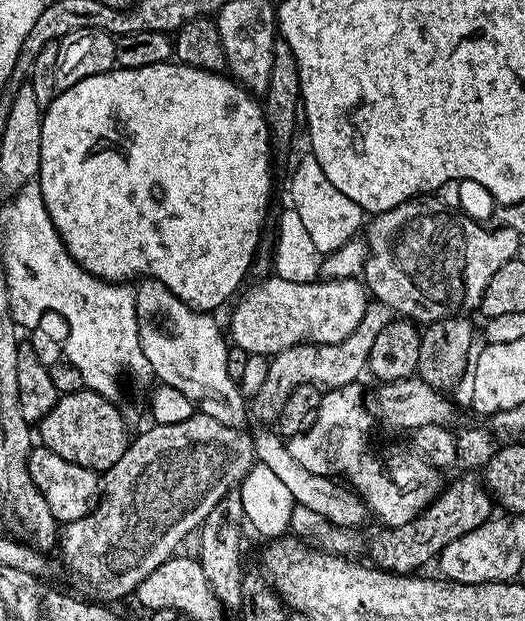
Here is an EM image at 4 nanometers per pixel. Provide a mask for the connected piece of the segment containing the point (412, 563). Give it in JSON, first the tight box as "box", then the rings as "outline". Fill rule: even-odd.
{"box":[368,473,494,575],"outline":[[[464,473],[457,481],[448,481],[446,488],[438,498],[432,502],[419,517],[412,522],[403,523],[402,526],[381,528],[381,533],[372,537],[368,545],[371,564],[378,569],[385,569],[387,573],[412,575],[423,565],[437,560],[440,552],[454,539],[462,539],[466,531],[474,531],[482,527],[494,516],[494,502],[483,480],[472,473]]]}

